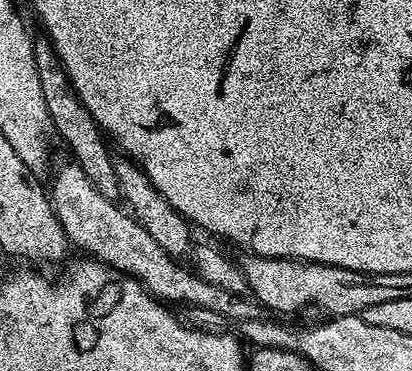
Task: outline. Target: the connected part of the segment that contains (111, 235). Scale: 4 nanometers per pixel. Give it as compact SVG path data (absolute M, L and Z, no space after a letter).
M66 162L66 166L59 167L53 178L51 201L66 238L76 249L77 246L81 249L82 255L131 275L139 280L146 292L166 304L183 302L187 308L205 308L234 324L262 317L263 307L260 302L244 294L227 292L227 288L219 288L219 284L203 280L192 269L181 266L183 264L167 256L167 252L155 244L155 239L138 224L132 213L126 212L118 203L107 200L103 192L96 190L91 180L83 176L83 168L79 168L76 162Z

